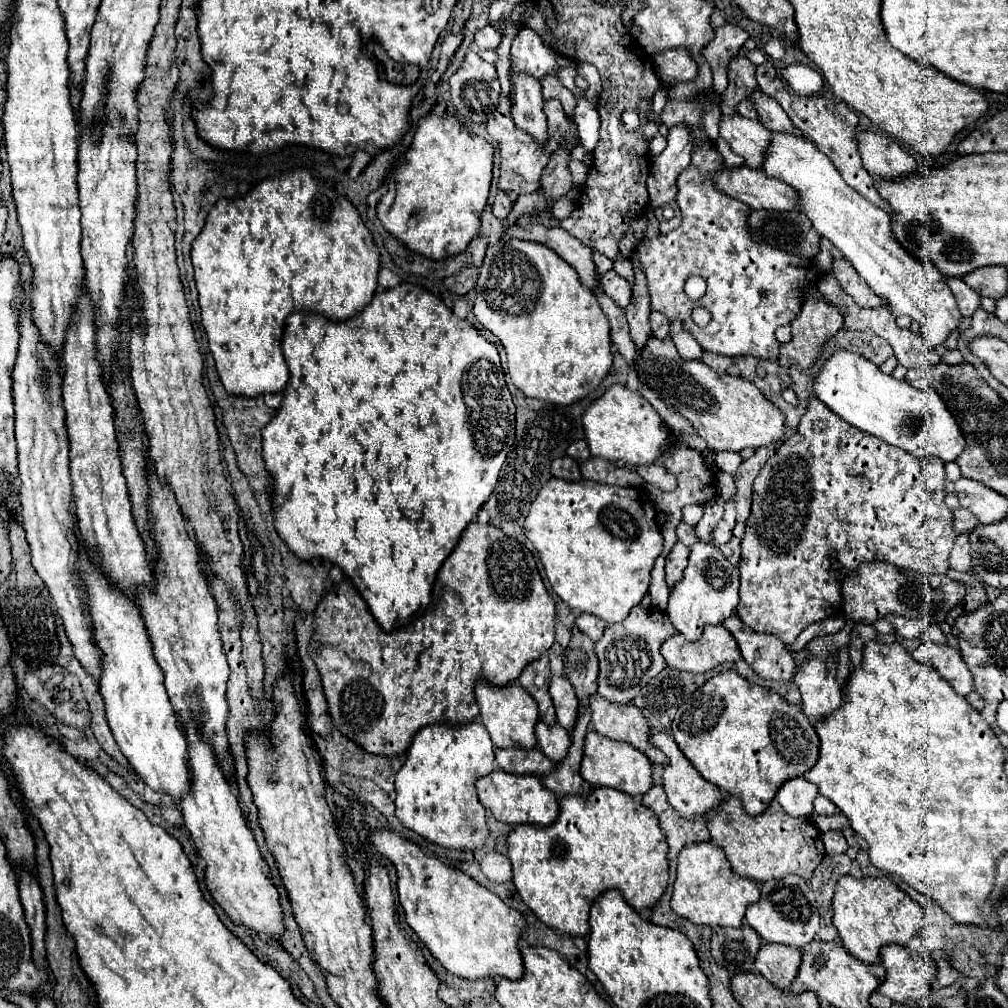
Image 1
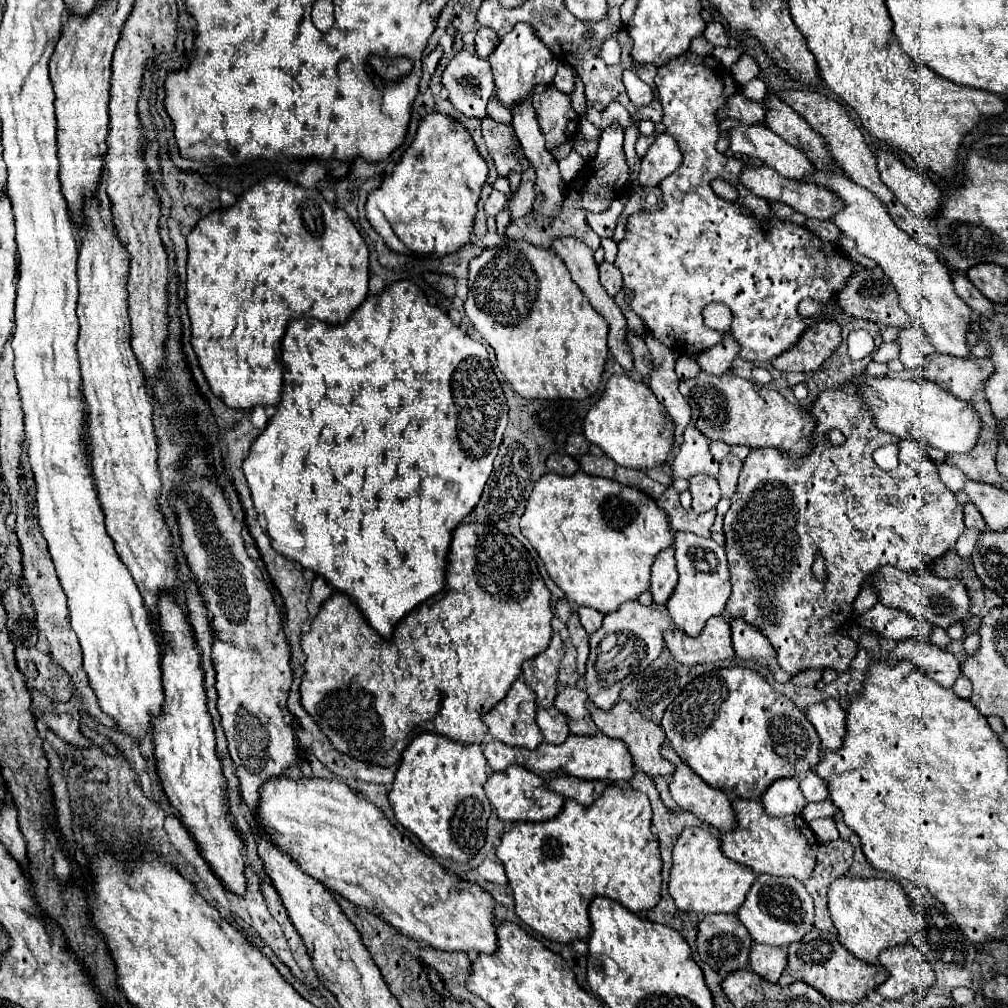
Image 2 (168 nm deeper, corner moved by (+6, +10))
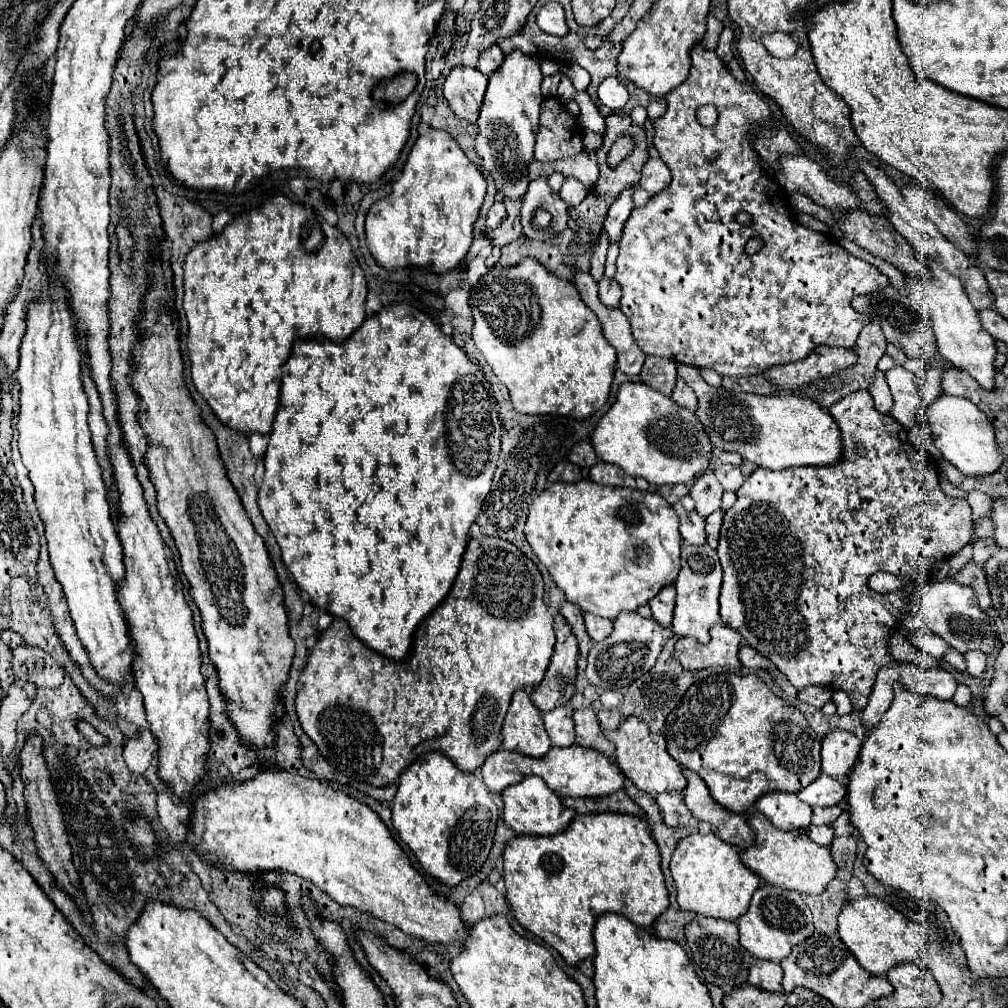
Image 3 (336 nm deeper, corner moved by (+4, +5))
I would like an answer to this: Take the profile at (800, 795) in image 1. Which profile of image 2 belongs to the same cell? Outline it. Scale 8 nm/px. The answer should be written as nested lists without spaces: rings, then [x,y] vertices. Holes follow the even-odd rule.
[[[782,777],[776,779],[766,793],[762,795],[762,803],[766,813],[772,817],[782,817],[782,815],[792,815],[800,813],[806,805],[806,797],[800,791],[800,781],[792,777]]]

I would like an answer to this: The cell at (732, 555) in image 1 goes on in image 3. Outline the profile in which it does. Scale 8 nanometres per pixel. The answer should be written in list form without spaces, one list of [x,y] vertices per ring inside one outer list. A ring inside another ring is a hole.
[[[716,510],[714,514],[706,516],[706,542],[714,550],[718,546],[718,532],[720,532],[720,526],[722,526],[722,516],[724,516],[722,510]]]

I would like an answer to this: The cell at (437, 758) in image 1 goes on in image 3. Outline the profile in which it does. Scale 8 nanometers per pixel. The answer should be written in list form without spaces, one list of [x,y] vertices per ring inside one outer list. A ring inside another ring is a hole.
[[[442,752],[422,754],[404,770],[390,810],[400,840],[408,844],[424,872],[444,886],[456,886],[482,868],[500,816],[480,774],[462,774]]]

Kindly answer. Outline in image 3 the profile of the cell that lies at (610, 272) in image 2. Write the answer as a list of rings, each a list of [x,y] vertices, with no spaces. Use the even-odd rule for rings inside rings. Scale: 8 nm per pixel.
[[[602,278],[598,282],[598,298],[604,306],[608,308],[620,308],[620,288],[616,284],[616,280],[610,280],[610,278]]]

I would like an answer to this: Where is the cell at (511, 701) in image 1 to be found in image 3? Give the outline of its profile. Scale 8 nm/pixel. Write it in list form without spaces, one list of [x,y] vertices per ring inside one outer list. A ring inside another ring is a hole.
[[[516,690],[512,696],[512,704],[508,708],[508,714],[506,714],[504,726],[502,726],[502,748],[538,758],[538,756],[544,756],[550,750],[550,746],[552,746],[552,742],[550,742],[548,732],[544,728],[540,710],[532,704],[526,690]]]

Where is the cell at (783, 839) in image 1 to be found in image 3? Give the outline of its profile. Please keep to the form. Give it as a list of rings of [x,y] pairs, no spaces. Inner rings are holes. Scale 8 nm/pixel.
[[[754,814],[748,820],[748,824],[756,832],[756,844],[742,852],[742,862],[750,870],[754,870],[766,884],[780,886],[786,890],[790,888],[800,894],[822,894],[828,882],[834,880],[836,866],[834,860],[830,858],[830,848],[810,840],[806,830],[794,830],[794,832],[778,830],[762,814]]]

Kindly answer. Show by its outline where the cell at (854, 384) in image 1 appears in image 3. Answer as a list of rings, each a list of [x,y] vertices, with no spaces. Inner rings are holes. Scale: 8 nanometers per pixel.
[[[942,394],[934,400],[926,414],[932,426],[936,448],[942,452],[944,460],[948,460],[954,468],[958,468],[966,476],[986,476],[1000,470],[1004,454],[996,444],[992,422],[986,418],[986,414],[982,414],[982,410],[978,410],[978,406],[974,406],[966,398]]]

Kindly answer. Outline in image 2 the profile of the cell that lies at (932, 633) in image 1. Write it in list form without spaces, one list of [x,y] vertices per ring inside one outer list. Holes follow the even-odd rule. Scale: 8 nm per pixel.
[[[932,627],[932,635],[930,635],[930,643],[936,643],[938,647],[946,649],[948,643],[950,643],[950,637],[946,633],[946,629],[940,629],[940,627]]]

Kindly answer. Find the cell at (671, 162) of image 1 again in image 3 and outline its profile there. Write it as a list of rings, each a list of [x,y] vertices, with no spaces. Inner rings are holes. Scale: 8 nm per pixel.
[[[650,158],[642,168],[640,186],[644,190],[648,190],[650,194],[656,194],[656,192],[664,190],[670,184],[670,180],[672,180],[672,176],[670,176],[668,166],[660,158],[656,158],[656,160]]]

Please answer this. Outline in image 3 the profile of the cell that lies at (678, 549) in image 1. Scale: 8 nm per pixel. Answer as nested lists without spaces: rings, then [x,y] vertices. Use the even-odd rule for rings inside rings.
[[[666,586],[664,590],[660,590],[656,594],[656,598],[650,602],[652,608],[652,618],[664,626],[664,628],[672,628],[672,610],[674,610],[674,598],[676,598],[676,590],[674,586]]]

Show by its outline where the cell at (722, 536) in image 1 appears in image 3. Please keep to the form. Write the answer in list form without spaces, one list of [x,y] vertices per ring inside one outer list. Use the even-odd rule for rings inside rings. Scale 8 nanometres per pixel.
[[[680,502],[672,506],[680,518],[680,534],[684,542],[688,544],[704,544],[706,542],[706,532],[704,532],[704,518],[696,512],[686,512]]]

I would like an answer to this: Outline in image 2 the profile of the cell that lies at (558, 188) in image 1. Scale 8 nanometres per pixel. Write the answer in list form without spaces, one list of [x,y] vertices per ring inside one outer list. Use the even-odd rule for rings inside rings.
[[[528,167],[524,173],[522,173],[522,181],[520,181],[520,189],[518,193],[514,193],[512,201],[510,201],[510,213],[512,213],[512,219],[520,219],[522,215],[526,215],[530,209],[532,209],[532,203],[536,199],[536,173],[532,167]]]

